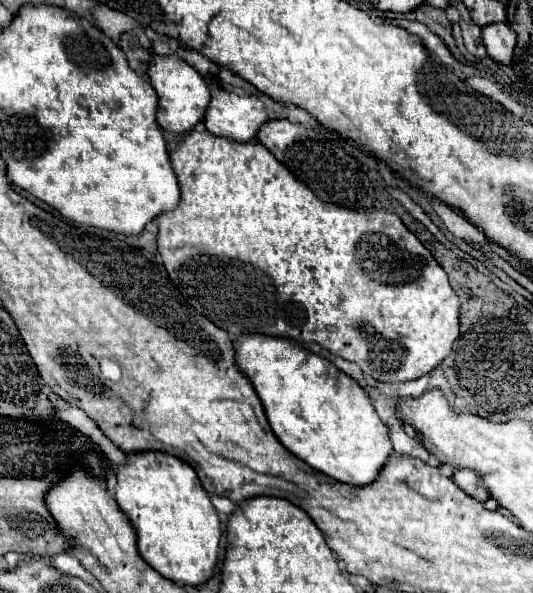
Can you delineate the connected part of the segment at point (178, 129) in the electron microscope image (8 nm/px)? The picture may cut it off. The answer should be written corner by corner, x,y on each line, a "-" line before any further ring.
153,55
149,61
147,71
153,89
159,97
159,109
157,109
157,123
161,129
171,133
187,133
197,123
201,123
205,109
209,105
209,89
203,81
203,77
179,55

